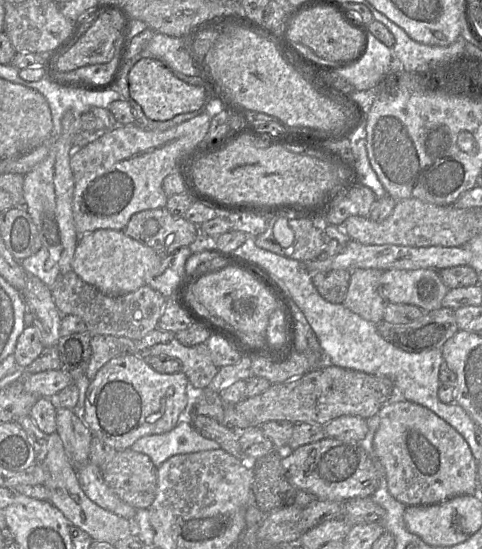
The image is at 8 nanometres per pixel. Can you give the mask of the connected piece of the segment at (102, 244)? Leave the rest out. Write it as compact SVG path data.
M98 229L79 236L72 270L100 292L121 296L146 285L157 275L160 264L161 256L151 247L127 236L122 230Z

